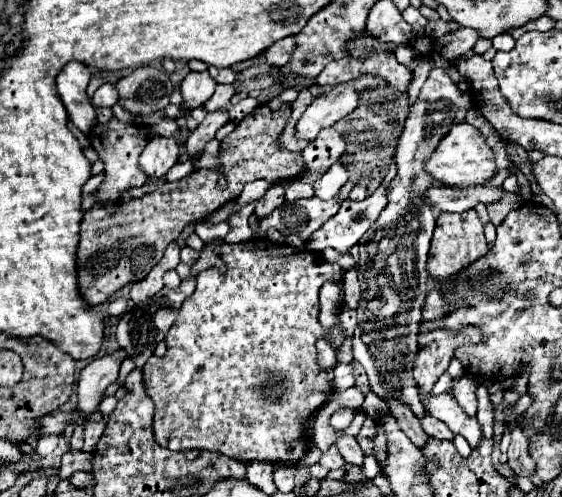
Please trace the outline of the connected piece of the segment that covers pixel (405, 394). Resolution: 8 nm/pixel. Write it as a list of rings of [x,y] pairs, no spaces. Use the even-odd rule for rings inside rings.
[[[435,67],[413,103],[403,135],[399,137],[395,153],[399,171],[391,183],[387,207],[359,241],[361,259],[357,263],[357,273],[361,283],[361,301],[357,307],[357,327],[351,337],[353,359],[359,361],[369,375],[373,393],[383,399],[399,399],[411,405],[417,415],[425,409],[419,401],[417,383],[411,371],[417,353],[421,305],[427,295],[429,281],[425,261],[435,229],[435,213],[429,203],[421,199],[423,191],[429,189],[433,181],[433,177],[423,169],[423,163],[449,131],[459,109],[471,109],[471,95],[463,93],[441,67]],[[387,275],[391,275],[391,281],[387,281]]]

